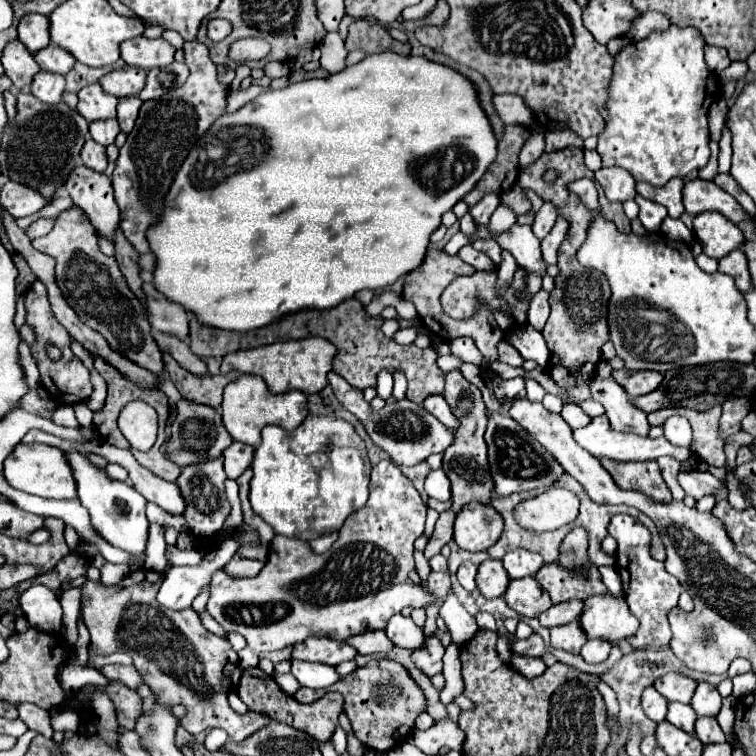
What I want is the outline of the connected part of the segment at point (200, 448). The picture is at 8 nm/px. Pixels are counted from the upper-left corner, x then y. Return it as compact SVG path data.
M181 399L177 403L177 417L171 425L171 439L167 441L167 457L179 467L187 467L193 463L205 463L209 459L217 459L229 445L233 443L231 435L221 423L221 413L213 407L197 405L193 401Z

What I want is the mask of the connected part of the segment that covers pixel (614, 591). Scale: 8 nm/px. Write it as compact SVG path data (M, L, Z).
M599 567L601 571L601 577L603 577L603 583L607 585L609 593L611 595L623 595L623 589L621 589L621 577L617 573L615 567Z

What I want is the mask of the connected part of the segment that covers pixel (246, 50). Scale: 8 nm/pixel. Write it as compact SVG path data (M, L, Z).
M239 39L233 43L229 57L235 61L247 61L247 59L265 59L269 53L269 43L265 39Z

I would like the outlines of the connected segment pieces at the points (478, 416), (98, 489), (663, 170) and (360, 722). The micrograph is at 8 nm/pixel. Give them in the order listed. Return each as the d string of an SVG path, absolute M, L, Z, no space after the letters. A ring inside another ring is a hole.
M451 371L451 373L447 373L447 379L445 379L443 397L449 403L453 415L457 415L457 419L459 419L459 429L455 431L453 445L447 447L445 455L443 455L443 469L445 469L449 481L451 481L453 507L439 515L435 531L429 537L429 543L423 551L427 559L437 555L441 551L441 547L453 539L455 515L463 505L467 505L469 501L489 503L491 495L493 495L493 479L491 479L491 473L487 469L487 445L485 445L485 439L483 439L485 427L487 427L487 409L485 409L485 403L481 399L481 391L473 383L463 379L461 371Z
M63 451L63 455L73 469L79 501L89 511L95 531L113 547L119 547L131 553L133 557L141 555L147 545L147 529L149 529L149 521L145 517L147 499L141 493L137 493L129 481L109 479L105 469L95 467L85 455L81 455L81 451Z
M669 27L663 33L651 33L643 41L629 43L619 51L613 65L613 79L609 83L607 99L607 119L605 129L599 135L597 153L603 159L603 167L623 167L635 181L647 181L653 187L663 187L673 177L685 177L693 169L701 169L709 161L709 129L707 129L707 109L717 97L707 95L707 81L715 79L703 59L701 37L695 37L693 27Z
M371 661L365 667L359 667L357 671L349 673L347 677L339 679L337 683L333 683L331 687L327 687L323 691L301 687L295 695L295 699L301 703L313 703L329 691L339 691L345 697L343 709L351 719L355 737L367 749L381 751L381 753L389 751L397 743L403 743L409 737L417 715L427 709L427 699L425 699L423 691L417 687L417 683L413 681L413 677L409 675L409 671L403 667L403 677L399 679L393 673L383 671L379 667L379 661Z

